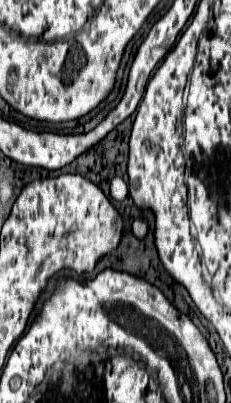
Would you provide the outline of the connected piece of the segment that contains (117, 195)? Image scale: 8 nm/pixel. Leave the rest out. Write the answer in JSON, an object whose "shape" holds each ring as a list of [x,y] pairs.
{"shape":[[[114,177],[110,182],[110,198],[114,201],[123,201],[129,195],[128,184],[121,177]]]}

